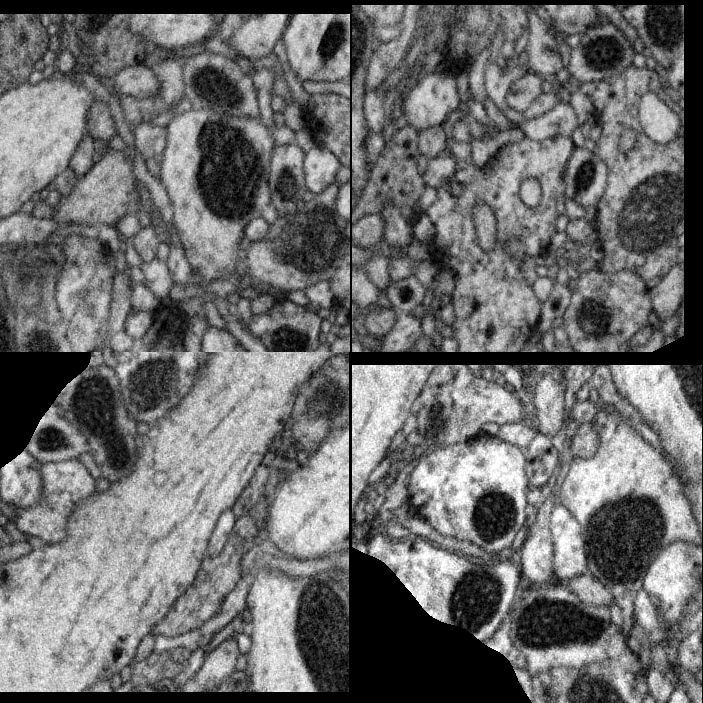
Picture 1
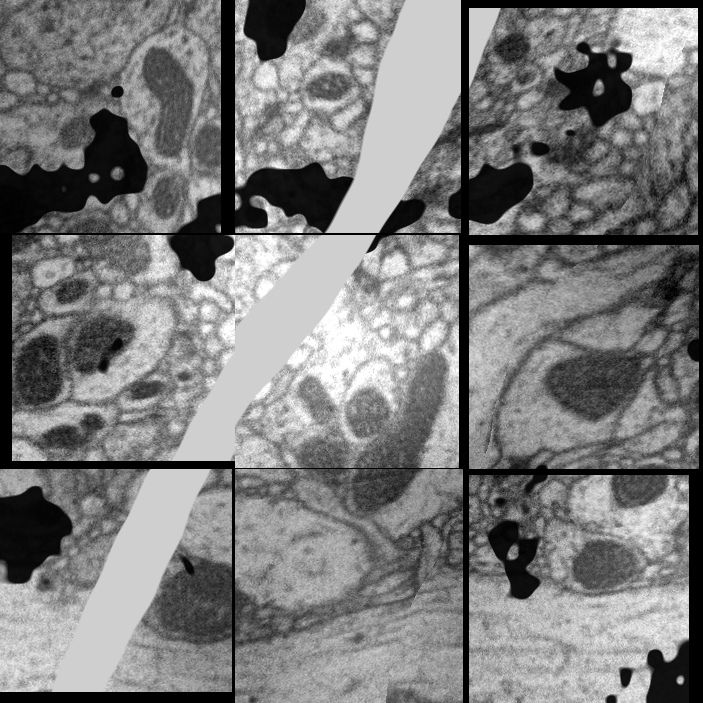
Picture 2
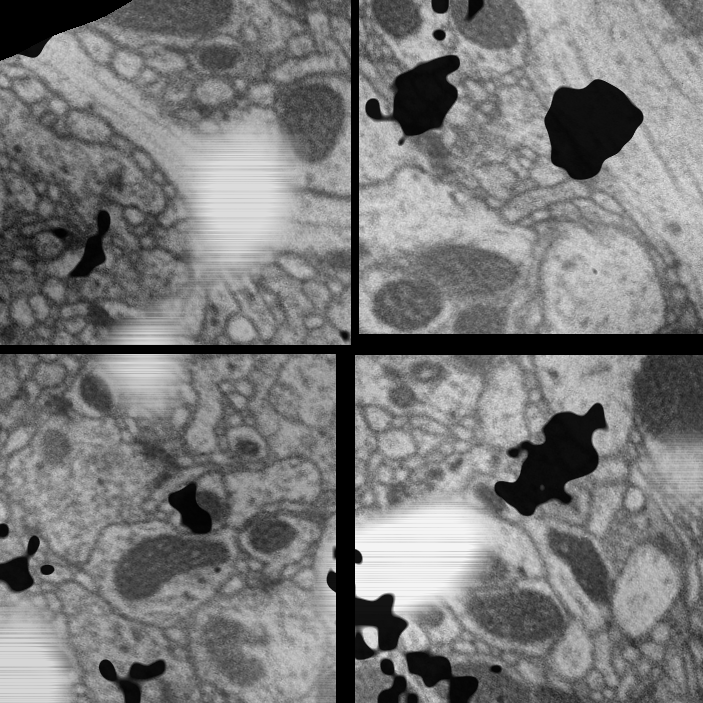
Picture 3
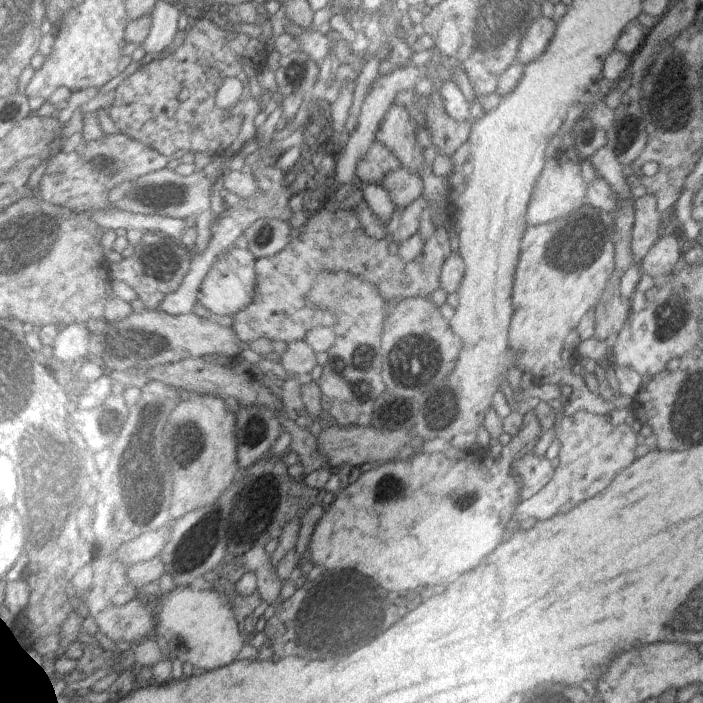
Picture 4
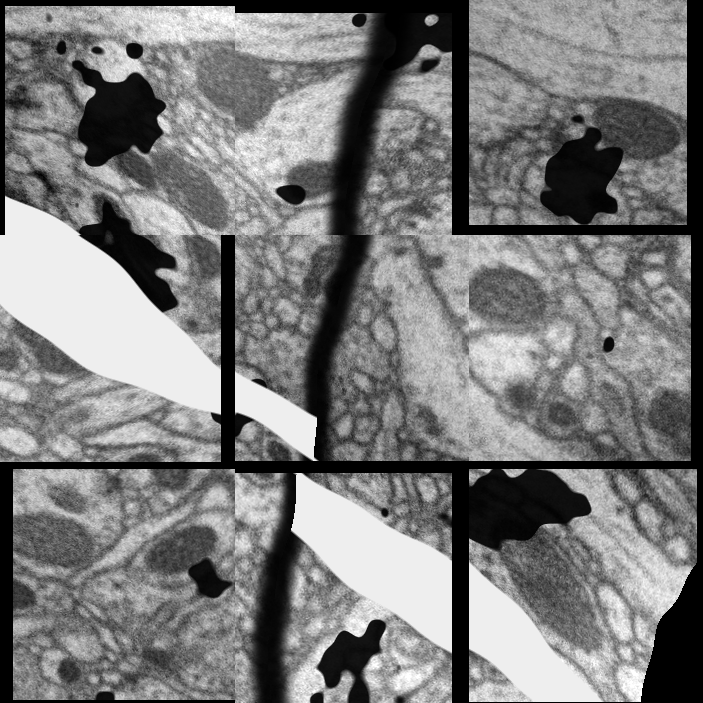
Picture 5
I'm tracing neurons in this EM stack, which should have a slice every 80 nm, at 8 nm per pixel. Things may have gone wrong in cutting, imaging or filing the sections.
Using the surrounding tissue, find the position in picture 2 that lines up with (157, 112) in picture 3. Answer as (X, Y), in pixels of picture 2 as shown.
(686, 263)

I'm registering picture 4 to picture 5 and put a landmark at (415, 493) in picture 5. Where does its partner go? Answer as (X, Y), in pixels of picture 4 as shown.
(437, 101)

